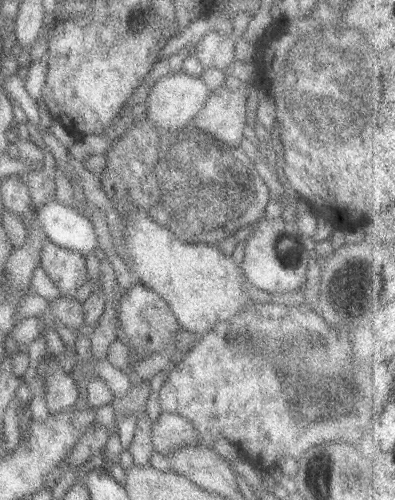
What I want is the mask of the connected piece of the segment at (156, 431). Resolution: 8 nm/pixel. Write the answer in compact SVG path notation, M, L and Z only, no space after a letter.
M161 412L150 425L149 439L153 452L168 455L180 447L195 445L196 431L183 416Z

